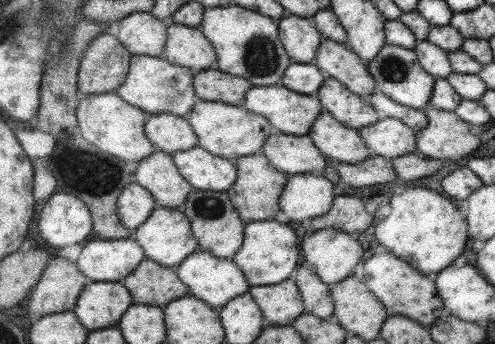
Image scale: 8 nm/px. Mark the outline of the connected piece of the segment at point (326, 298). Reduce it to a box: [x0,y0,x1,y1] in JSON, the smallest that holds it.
[295,263,333,320]

